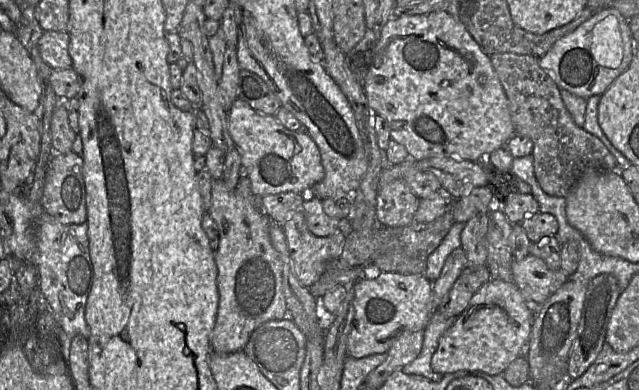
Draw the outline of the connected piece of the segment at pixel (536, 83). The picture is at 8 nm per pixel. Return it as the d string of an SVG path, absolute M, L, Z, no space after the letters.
M515 53L490 56L492 66L509 102L515 134L529 137L533 142L533 168L542 190L556 197L566 197L587 168L619 171L615 157L595 135L573 121L555 81L538 64L538 58Z

